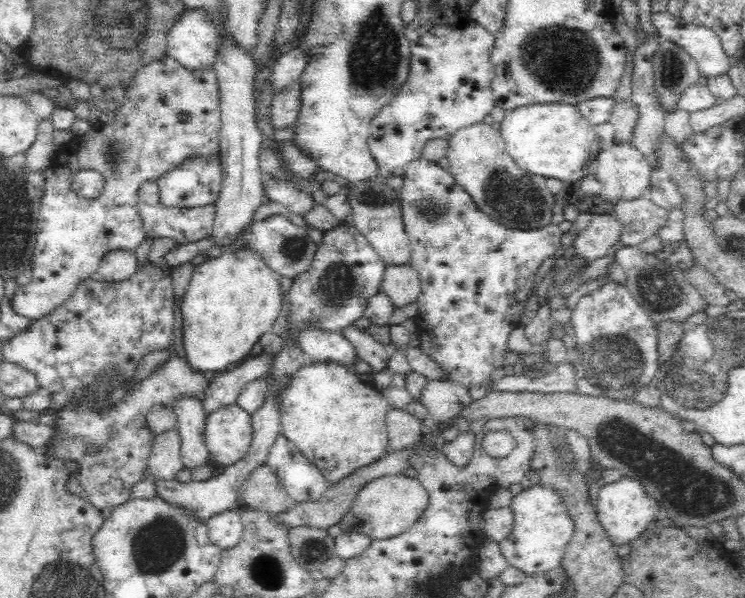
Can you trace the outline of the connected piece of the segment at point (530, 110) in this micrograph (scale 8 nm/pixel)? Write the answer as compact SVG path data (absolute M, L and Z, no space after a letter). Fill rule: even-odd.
M534 104L505 112L501 122L501 136L510 157L516 164L532 174L546 178L572 181L586 168L590 158L590 148L598 139L595 132L588 132L591 124L584 119L577 108L566 104ZM582 168L582 170L580 170Z

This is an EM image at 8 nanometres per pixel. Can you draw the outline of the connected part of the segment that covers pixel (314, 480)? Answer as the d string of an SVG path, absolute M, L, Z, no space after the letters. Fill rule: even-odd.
M277 435L266 462L297 503L318 500L330 483L286 435Z

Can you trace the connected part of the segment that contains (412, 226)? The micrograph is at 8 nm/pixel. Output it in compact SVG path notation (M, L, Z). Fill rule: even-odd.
M420 158L406 164L404 172L402 172L403 186L398 191L398 204L402 212L403 224L407 237L411 246L411 257L409 265L419 276L421 282L421 294L418 295L416 304L418 305L417 315L415 320L415 331L418 338L421 340L419 347L429 358L432 358L436 363L443 366L449 372L449 380L464 384L471 388L480 387L480 384L490 378L494 369L503 367L505 360L504 354L509 352L508 334L520 324L520 315L524 312L524 306L528 302L528 296L531 295L532 286L534 286L534 278L536 272L540 268L540 264L548 257L553 256L556 250L560 247L560 236L563 232L554 223L540 229L520 230L508 229L505 225L500 225L498 222L490 219L478 205L472 200L469 192L457 183L453 177L453 173L449 170L444 170L438 163Z

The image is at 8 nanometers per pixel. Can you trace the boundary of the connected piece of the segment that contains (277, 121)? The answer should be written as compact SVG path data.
M294 82L275 94L271 107L272 127L274 129L293 127L302 110L302 87Z

